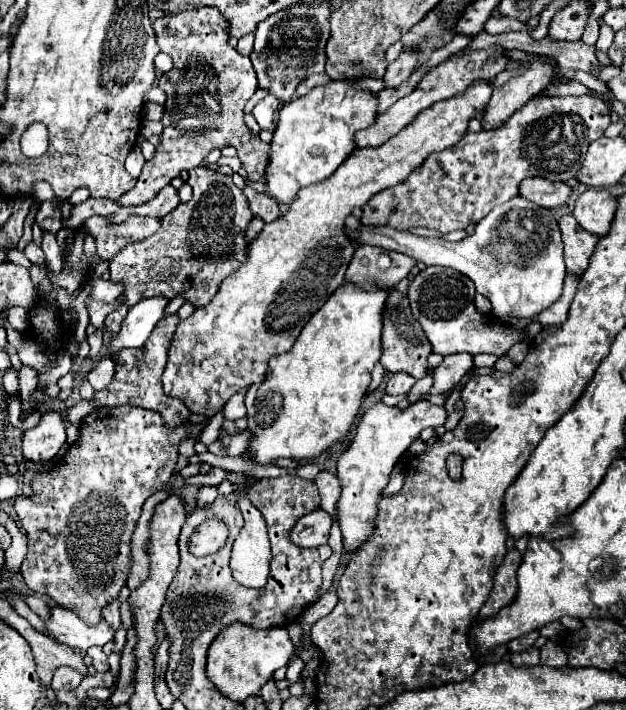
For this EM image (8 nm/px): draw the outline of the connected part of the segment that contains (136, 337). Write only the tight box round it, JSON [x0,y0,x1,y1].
[110,295,168,355]

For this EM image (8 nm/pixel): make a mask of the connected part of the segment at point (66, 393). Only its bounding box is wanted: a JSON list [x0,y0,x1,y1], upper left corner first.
[58,371,76,401]

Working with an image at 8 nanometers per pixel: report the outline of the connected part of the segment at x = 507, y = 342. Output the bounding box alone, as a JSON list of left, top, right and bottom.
[408,267,544,357]

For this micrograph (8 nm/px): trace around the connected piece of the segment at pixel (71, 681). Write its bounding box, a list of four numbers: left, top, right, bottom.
[52,669,80,691]

